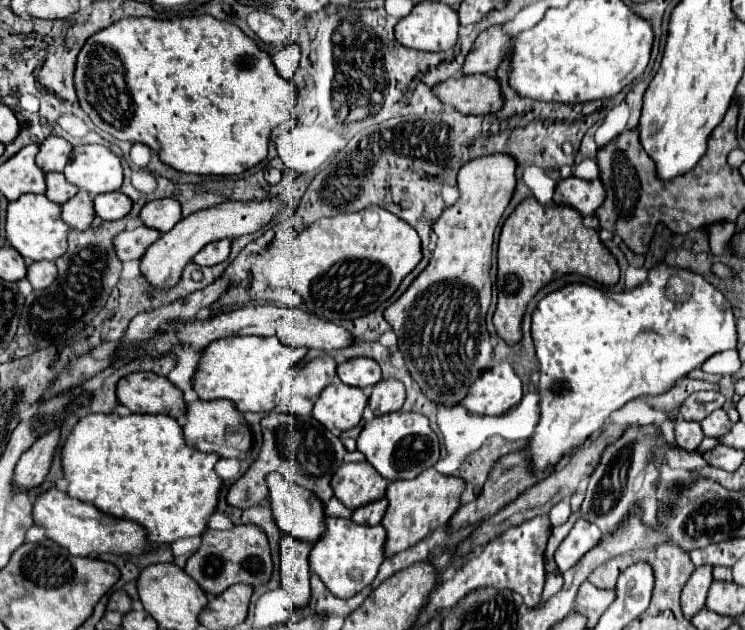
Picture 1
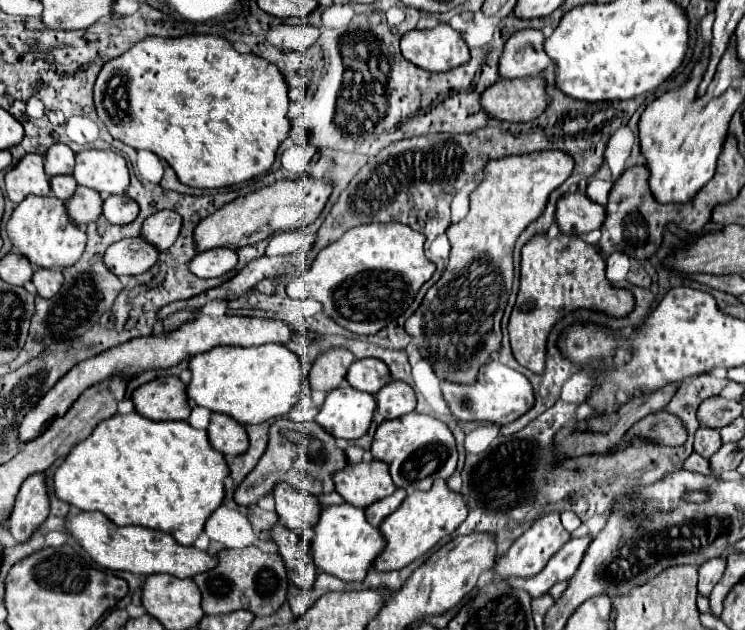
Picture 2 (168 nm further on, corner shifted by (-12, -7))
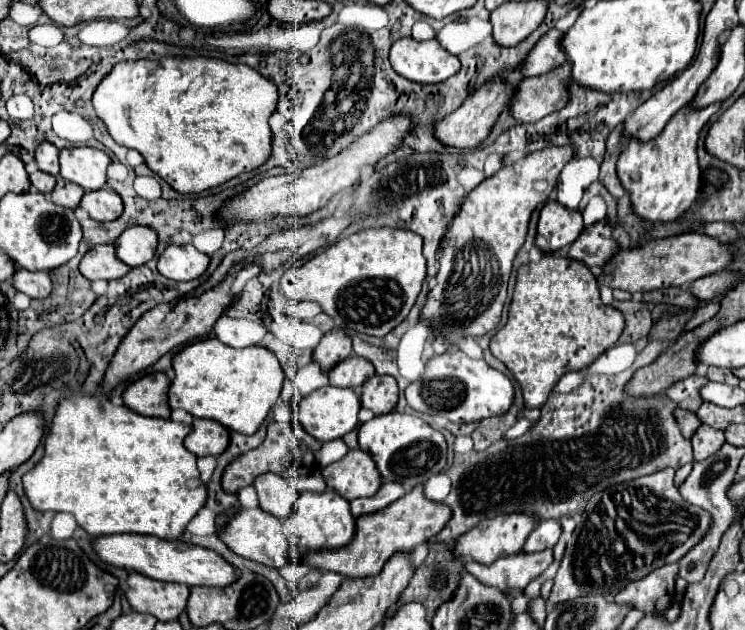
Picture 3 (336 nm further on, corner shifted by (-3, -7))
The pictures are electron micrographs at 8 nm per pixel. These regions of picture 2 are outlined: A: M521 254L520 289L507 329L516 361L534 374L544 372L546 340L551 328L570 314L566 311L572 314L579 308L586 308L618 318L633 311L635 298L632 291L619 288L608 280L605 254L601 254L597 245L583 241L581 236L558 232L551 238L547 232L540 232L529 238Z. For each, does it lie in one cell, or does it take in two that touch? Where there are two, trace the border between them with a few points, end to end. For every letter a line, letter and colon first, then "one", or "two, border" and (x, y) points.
A: one

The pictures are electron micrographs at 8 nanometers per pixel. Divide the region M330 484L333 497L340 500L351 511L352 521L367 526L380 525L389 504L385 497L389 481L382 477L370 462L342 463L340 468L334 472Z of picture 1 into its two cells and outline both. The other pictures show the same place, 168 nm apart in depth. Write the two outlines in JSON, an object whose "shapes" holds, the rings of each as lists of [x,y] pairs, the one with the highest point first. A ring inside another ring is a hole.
{"shapes":[[[[370,462],[342,463],[330,479],[333,497],[349,511],[385,498],[389,481]]],[[[385,497],[372,501],[368,505],[359,506],[351,511],[351,519],[356,524],[367,526],[380,525],[388,504],[388,500]]]]}

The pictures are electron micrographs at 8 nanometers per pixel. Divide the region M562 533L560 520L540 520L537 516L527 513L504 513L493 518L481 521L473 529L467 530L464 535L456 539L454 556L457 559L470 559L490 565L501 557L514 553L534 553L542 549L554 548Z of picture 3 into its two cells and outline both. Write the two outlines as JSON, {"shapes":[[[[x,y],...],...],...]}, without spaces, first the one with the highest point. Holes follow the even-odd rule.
{"shapes":[[[[519,512],[498,514],[493,518],[487,518],[456,539],[453,545],[454,556],[457,559],[470,559],[490,565],[498,558],[522,552],[527,537],[535,530],[538,523],[540,518],[537,516]]],[[[543,518],[524,543],[522,552],[534,553],[554,548],[562,533],[560,520]]]]}

